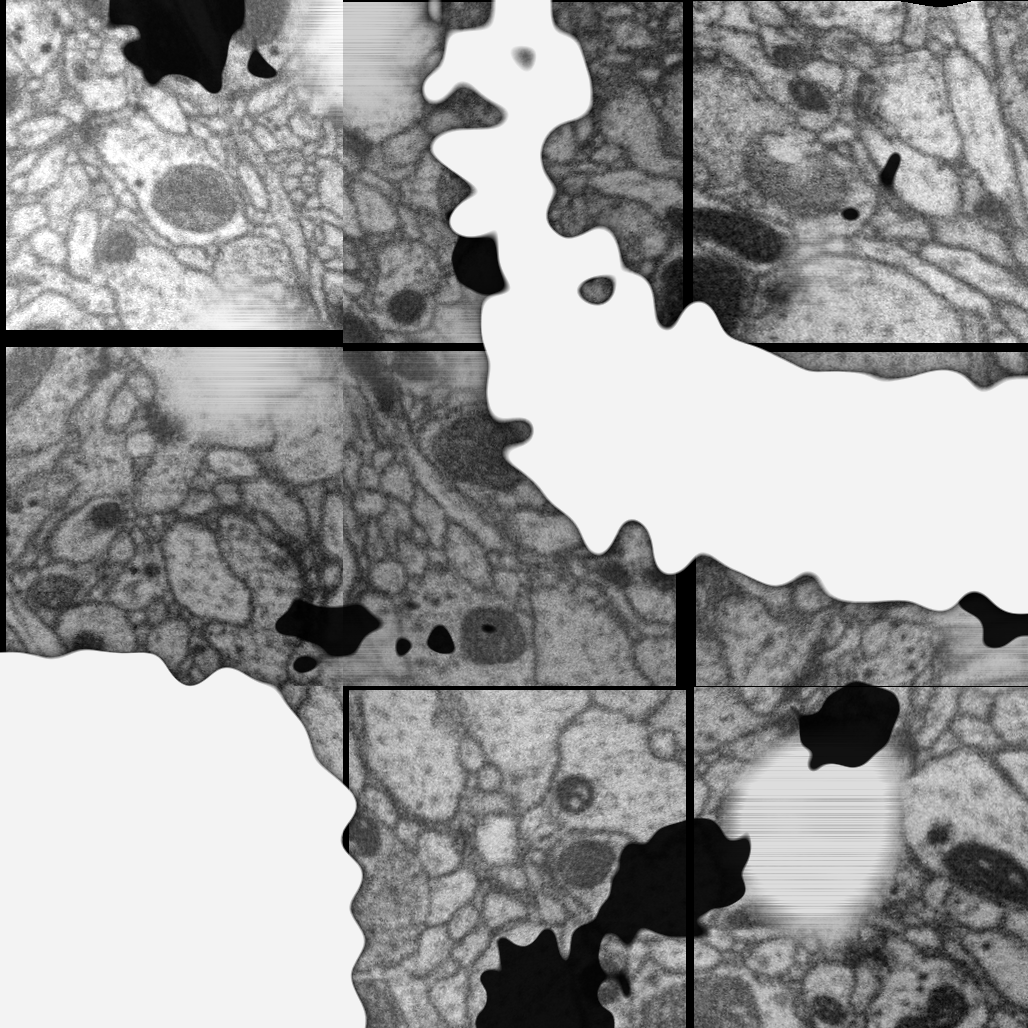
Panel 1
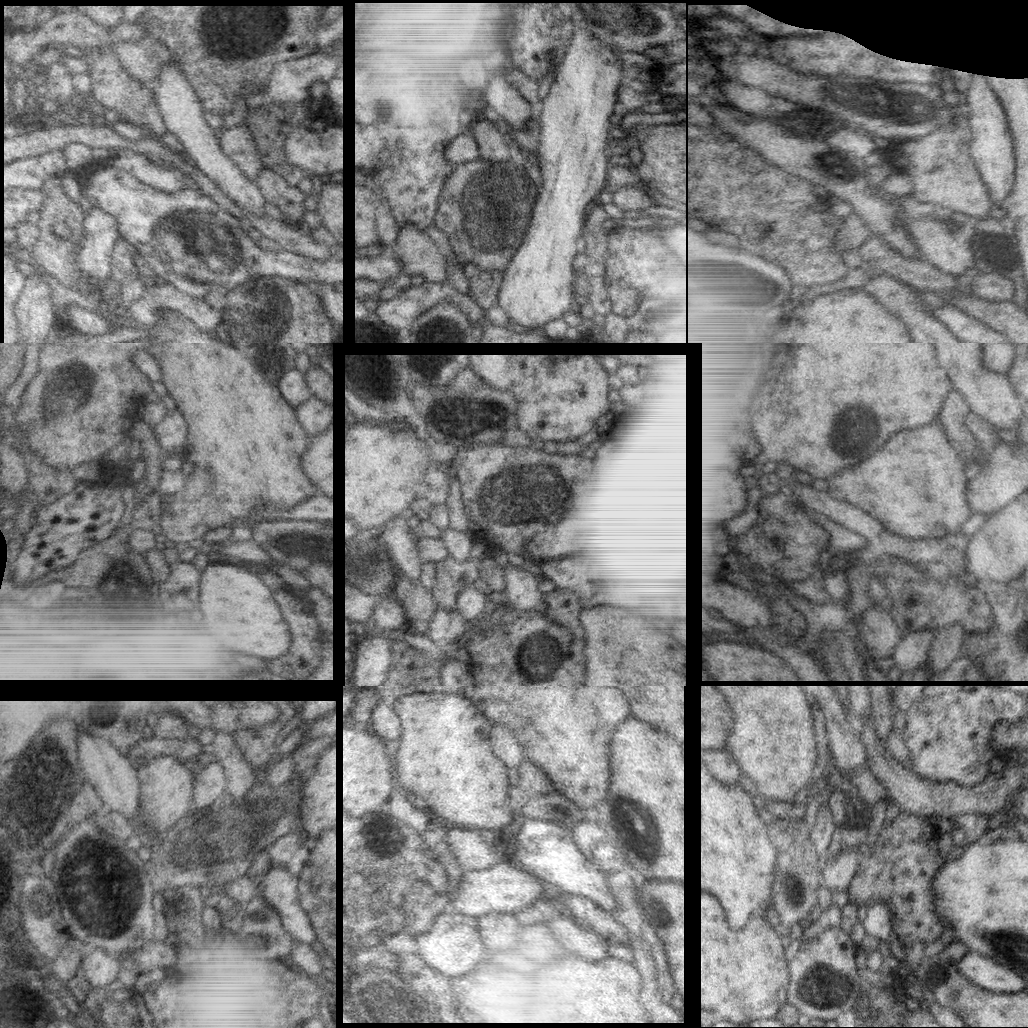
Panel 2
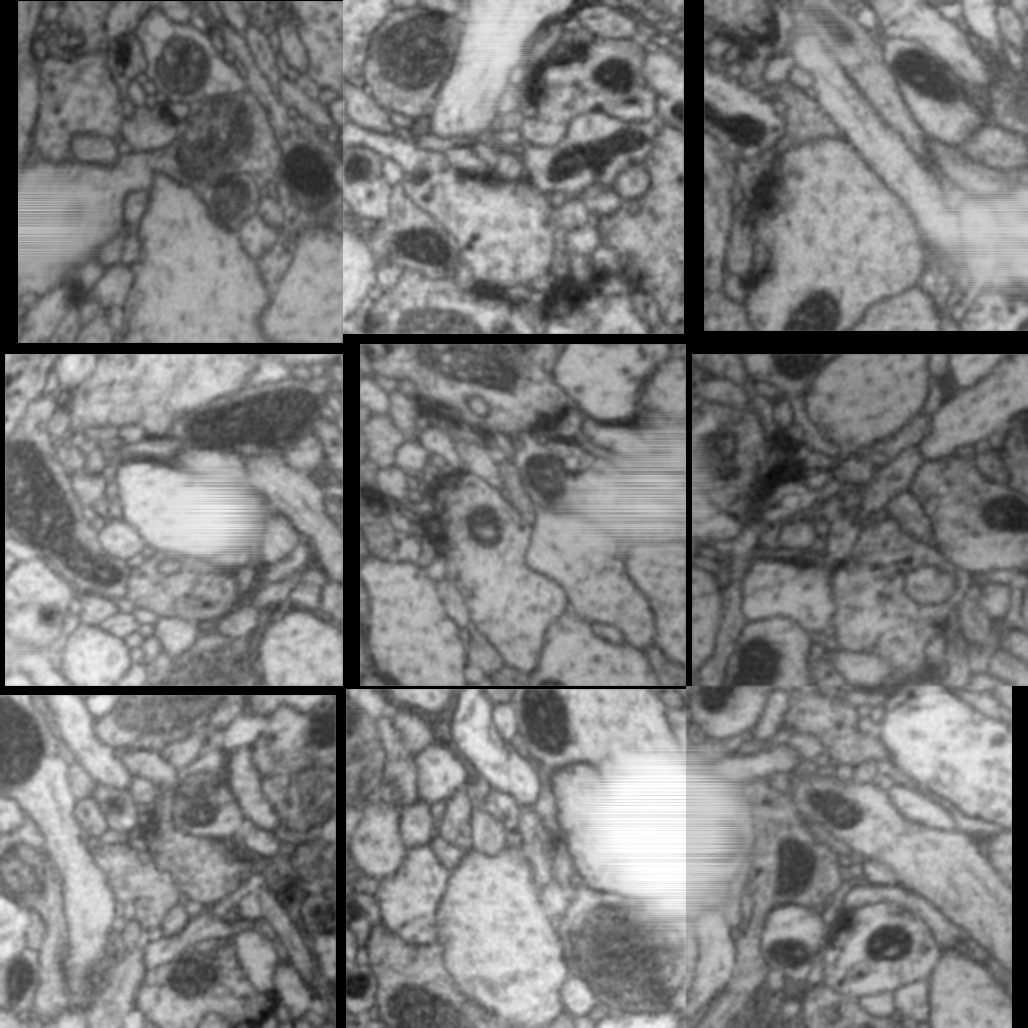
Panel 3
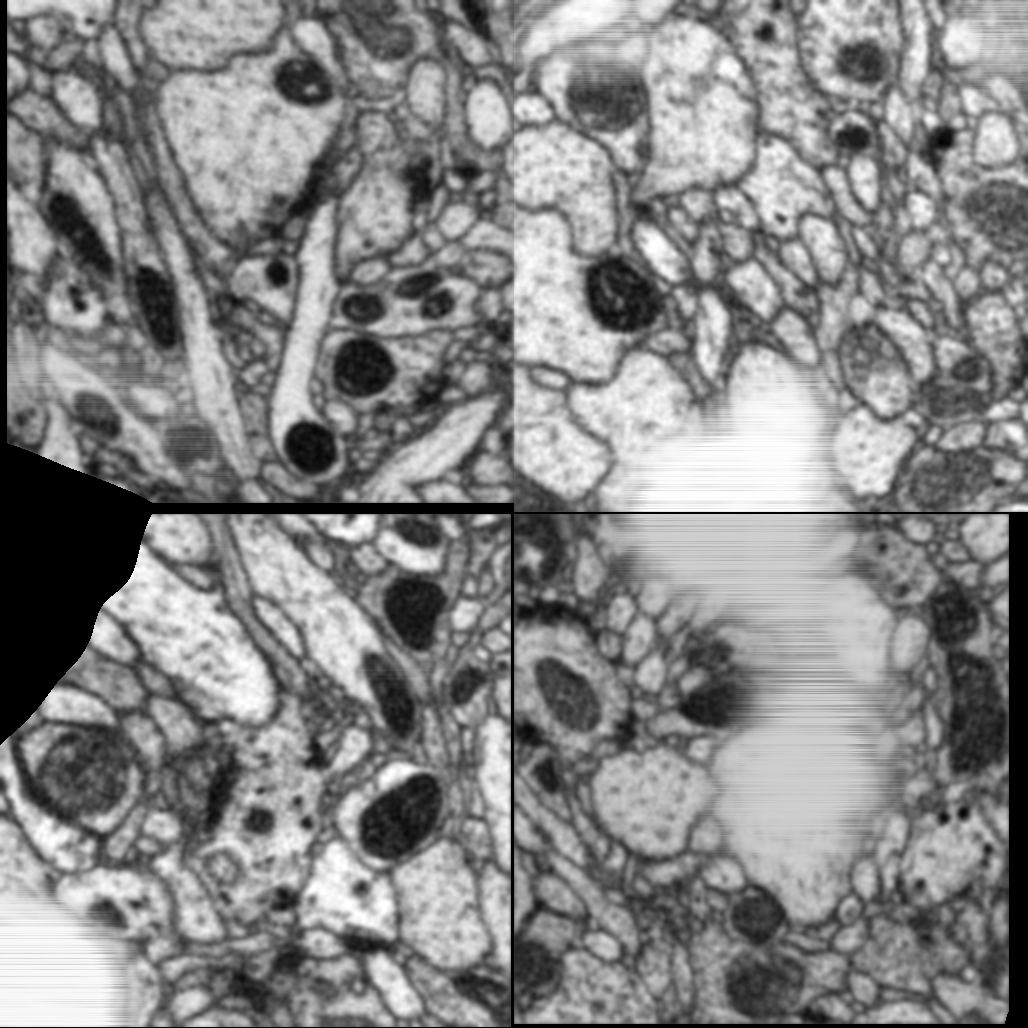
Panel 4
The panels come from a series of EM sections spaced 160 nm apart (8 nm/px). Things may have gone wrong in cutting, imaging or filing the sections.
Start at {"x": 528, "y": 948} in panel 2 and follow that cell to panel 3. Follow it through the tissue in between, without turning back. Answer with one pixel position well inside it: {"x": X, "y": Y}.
{"x": 458, "y": 819}

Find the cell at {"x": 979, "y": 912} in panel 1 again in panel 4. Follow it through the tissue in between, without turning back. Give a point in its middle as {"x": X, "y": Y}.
{"x": 269, "y": 614}

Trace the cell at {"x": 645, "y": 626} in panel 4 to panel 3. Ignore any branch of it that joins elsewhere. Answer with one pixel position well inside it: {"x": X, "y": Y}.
{"x": 403, "y": 409}

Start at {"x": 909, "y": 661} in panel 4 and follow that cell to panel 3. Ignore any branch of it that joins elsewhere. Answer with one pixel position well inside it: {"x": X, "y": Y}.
{"x": 122, "y": 540}

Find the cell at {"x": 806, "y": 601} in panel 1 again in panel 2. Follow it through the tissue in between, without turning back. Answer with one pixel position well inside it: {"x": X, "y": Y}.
{"x": 877, "y": 629}

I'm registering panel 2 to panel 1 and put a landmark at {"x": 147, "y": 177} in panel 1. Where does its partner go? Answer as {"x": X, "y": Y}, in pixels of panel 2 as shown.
{"x": 136, "y": 226}

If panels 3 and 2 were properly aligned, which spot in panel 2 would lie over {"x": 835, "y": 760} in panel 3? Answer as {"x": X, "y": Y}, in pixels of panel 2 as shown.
{"x": 922, "y": 915}

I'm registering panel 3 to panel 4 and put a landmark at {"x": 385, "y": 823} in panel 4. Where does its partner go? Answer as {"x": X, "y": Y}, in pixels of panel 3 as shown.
{"x": 777, "y": 669}

